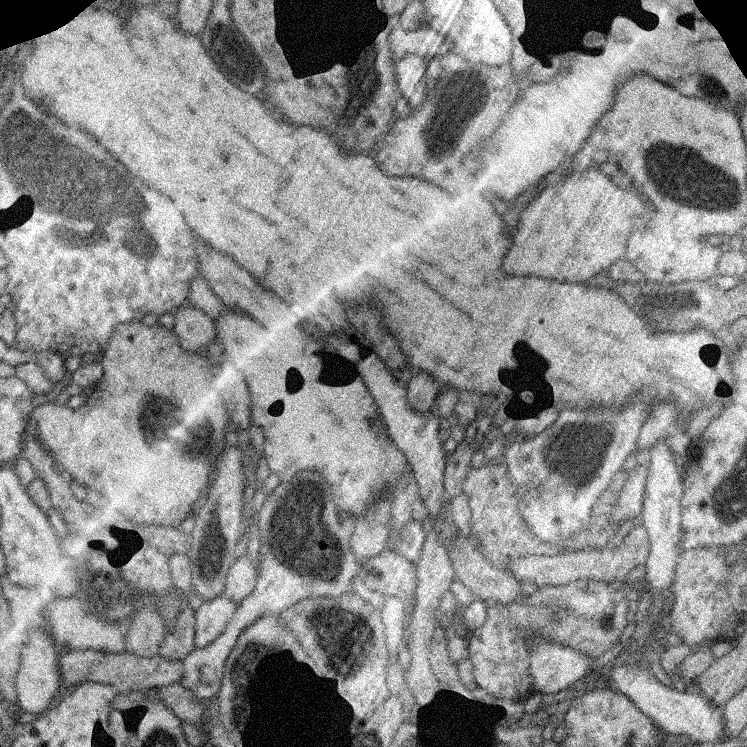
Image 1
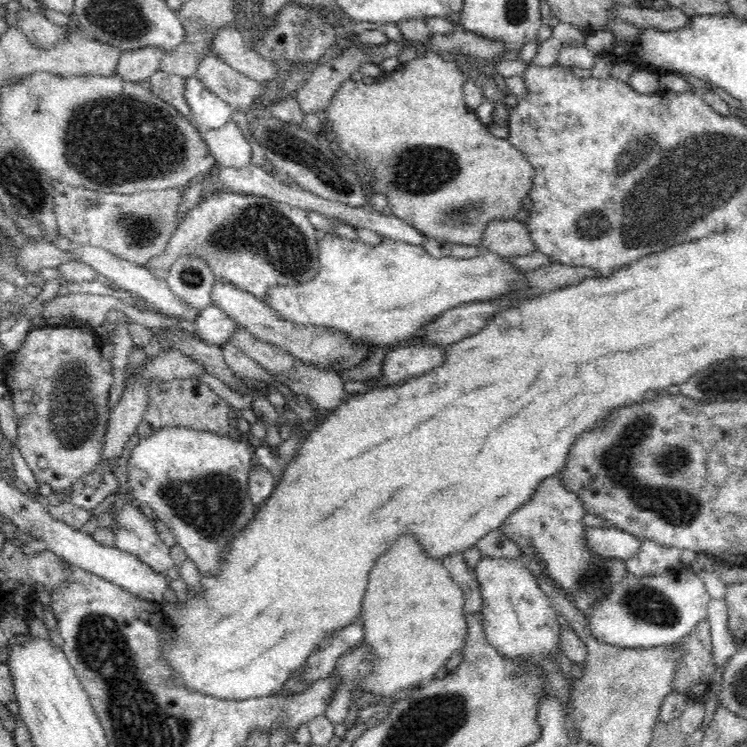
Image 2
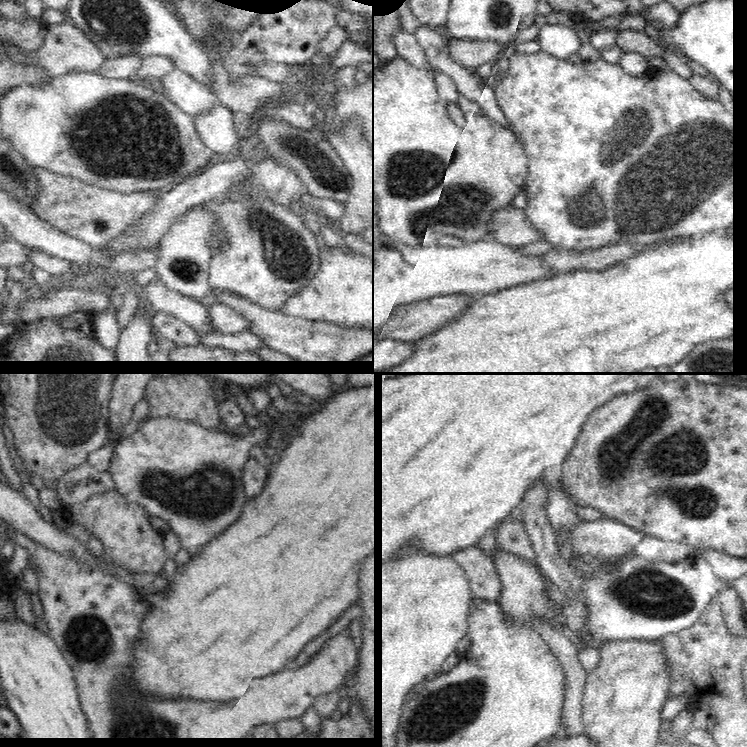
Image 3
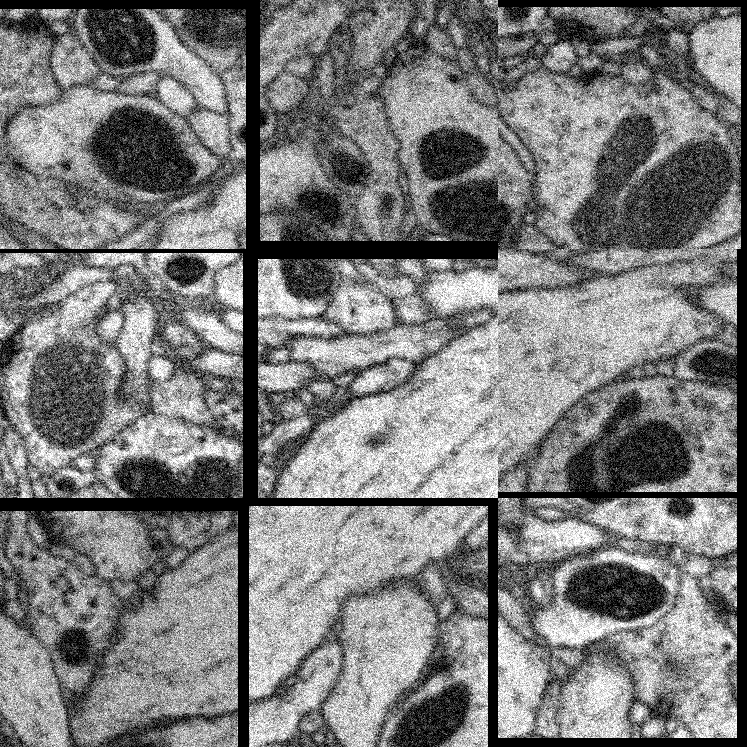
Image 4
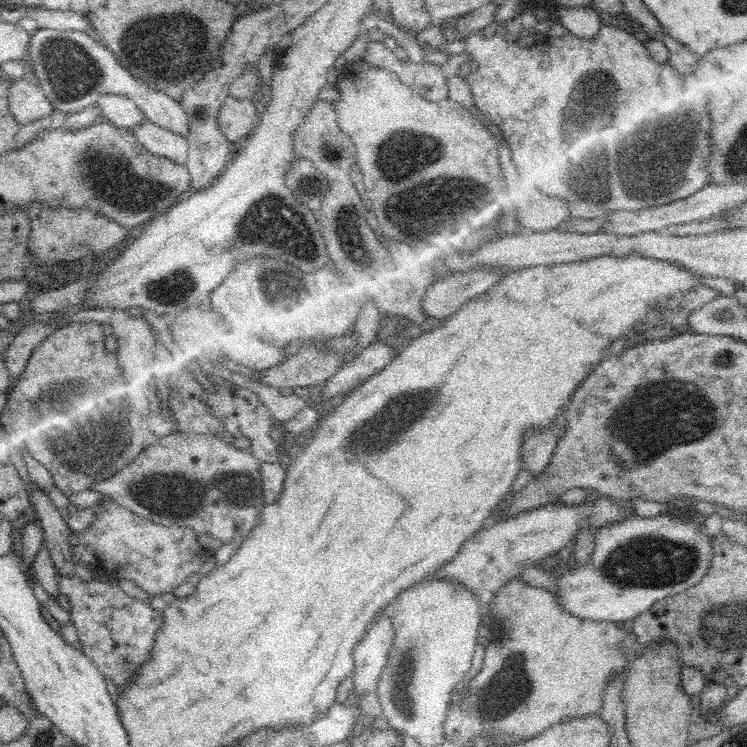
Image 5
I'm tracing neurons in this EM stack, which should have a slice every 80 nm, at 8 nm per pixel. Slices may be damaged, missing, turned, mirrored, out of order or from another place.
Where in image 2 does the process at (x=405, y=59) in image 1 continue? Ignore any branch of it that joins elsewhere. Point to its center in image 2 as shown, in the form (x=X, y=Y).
(x=615, y=544)

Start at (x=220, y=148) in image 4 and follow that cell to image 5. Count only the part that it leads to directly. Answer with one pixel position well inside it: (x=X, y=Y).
(x=159, y=141)

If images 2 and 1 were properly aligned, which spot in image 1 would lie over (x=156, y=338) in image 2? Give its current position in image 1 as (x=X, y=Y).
(x=439, y=579)

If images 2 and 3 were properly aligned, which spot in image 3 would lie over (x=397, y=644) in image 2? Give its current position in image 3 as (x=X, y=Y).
(x=410, y=636)

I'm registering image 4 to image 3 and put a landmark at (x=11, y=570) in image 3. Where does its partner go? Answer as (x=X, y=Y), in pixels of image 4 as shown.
(x=4, y=582)

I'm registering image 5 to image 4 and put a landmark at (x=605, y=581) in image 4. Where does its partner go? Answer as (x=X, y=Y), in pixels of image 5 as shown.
(x=650, y=552)

